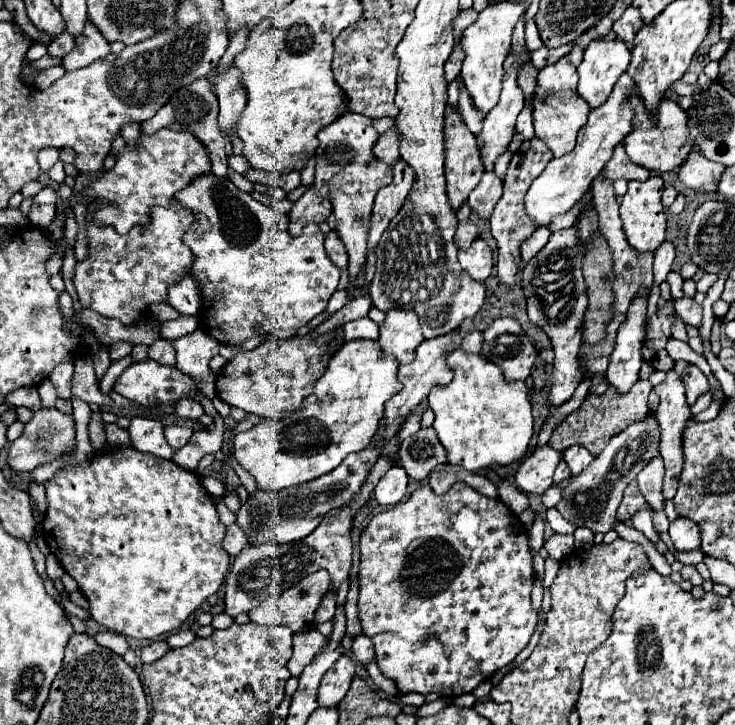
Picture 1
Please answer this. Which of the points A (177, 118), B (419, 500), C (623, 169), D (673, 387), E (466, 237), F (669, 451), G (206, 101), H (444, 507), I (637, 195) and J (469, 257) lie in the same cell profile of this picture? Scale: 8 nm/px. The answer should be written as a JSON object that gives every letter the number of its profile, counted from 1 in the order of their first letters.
{"A":1,"B":2,"C":3,"D":4,"E":5,"F":4,"G":1,"H":2,"I":6,"J":7}

